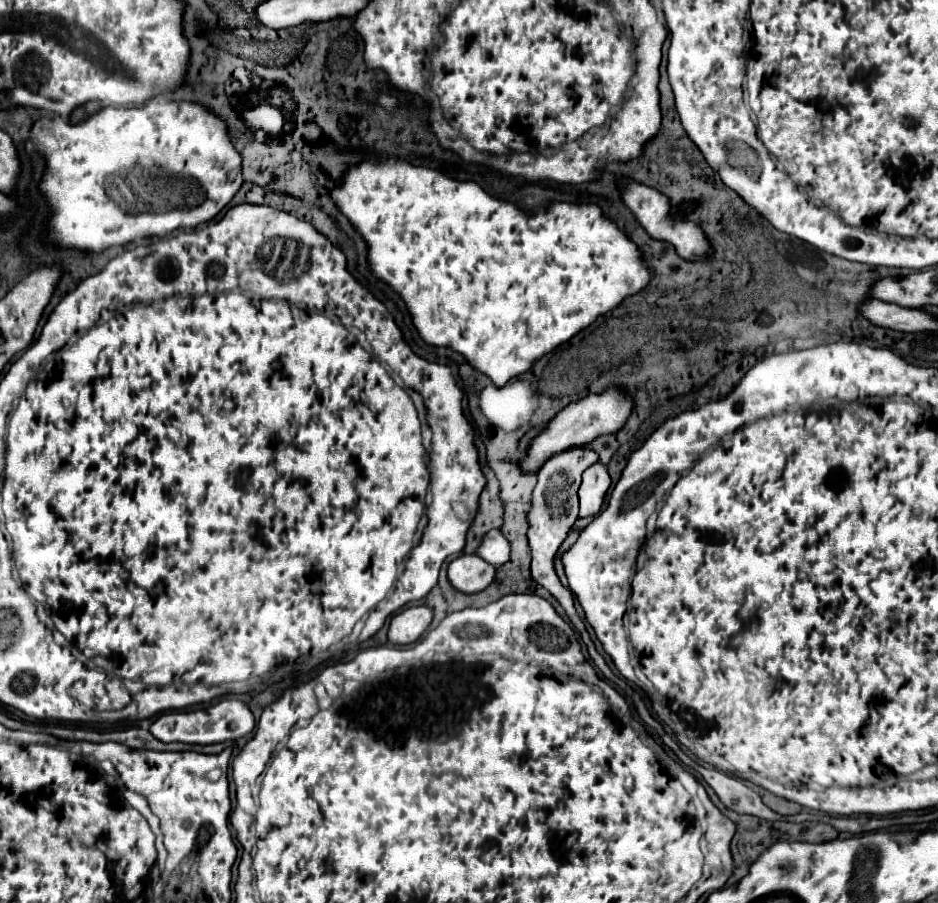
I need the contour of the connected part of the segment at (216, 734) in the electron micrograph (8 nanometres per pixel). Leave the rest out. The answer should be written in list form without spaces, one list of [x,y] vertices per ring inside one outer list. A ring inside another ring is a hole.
[[[222,699],[218,703],[210,705],[208,709],[192,709],[192,711],[166,711],[162,713],[152,725],[150,733],[164,741],[182,741],[182,743],[200,743],[200,745],[210,745],[210,743],[222,743],[222,741],[234,741],[238,737],[244,737],[252,733],[254,729],[254,715],[248,709],[246,703],[238,699]]]

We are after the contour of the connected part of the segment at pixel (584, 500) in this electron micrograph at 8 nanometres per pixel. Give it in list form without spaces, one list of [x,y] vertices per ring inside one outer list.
[[[600,461],[590,465],[582,473],[582,485],[580,485],[580,517],[594,517],[604,501],[604,495],[610,487],[610,475],[606,465]]]

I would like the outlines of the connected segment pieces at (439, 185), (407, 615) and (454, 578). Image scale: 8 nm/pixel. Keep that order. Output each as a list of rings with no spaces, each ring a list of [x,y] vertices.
[[[388,157],[384,161],[366,159],[366,161],[360,161],[358,165],[350,165],[346,169],[346,173],[342,175],[340,187],[334,187],[330,191],[330,197],[332,197],[334,205],[350,219],[354,229],[366,241],[368,267],[370,267],[372,275],[378,277],[380,281],[384,281],[386,285],[390,285],[404,299],[420,337],[428,345],[450,347],[452,351],[464,355],[466,361],[470,361],[470,365],[478,373],[490,377],[494,381],[494,385],[498,385],[498,387],[502,387],[510,379],[526,373],[532,363],[542,359],[542,355],[550,353],[560,343],[566,343],[568,339],[578,335],[582,329],[586,329],[590,323],[594,323],[598,319],[598,315],[608,313],[608,309],[614,309],[626,297],[640,293],[654,277],[652,267],[646,263],[646,259],[642,255],[642,249],[616,225],[616,221],[604,217],[602,209],[592,203],[576,205],[576,203],[564,203],[564,201],[550,201],[542,211],[528,213],[510,201],[492,197],[474,181],[456,181],[436,169],[416,167],[416,165],[410,165],[408,161],[396,159],[396,157]]]
[[[424,605],[408,607],[392,617],[390,627],[388,627],[388,639],[394,645],[414,643],[428,629],[430,621],[432,621],[432,611],[428,607]]]
[[[462,555],[448,565],[448,581],[462,593],[478,593],[494,581],[496,569],[478,555]]]

